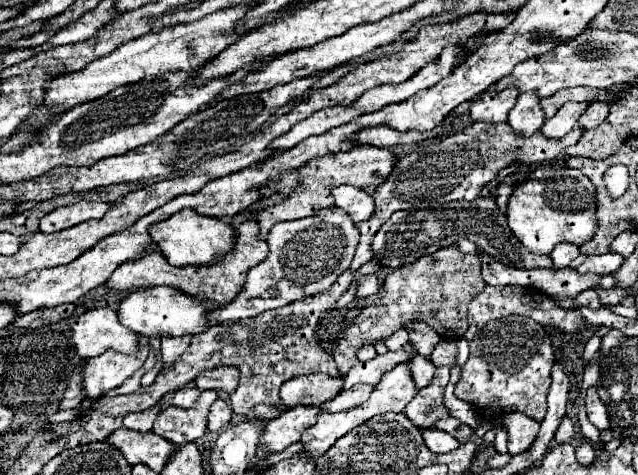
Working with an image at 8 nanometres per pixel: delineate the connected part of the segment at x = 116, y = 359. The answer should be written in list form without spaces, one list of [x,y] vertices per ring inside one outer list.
[[[139,336],[139,338],[143,348],[133,356],[125,356],[109,350],[109,352],[103,352],[101,356],[87,360],[81,372],[81,378],[83,378],[81,386],[85,392],[85,400],[97,400],[105,396],[109,390],[121,386],[127,378],[131,378],[131,374],[137,368],[143,366],[143,362],[147,360],[149,338],[145,336]]]

